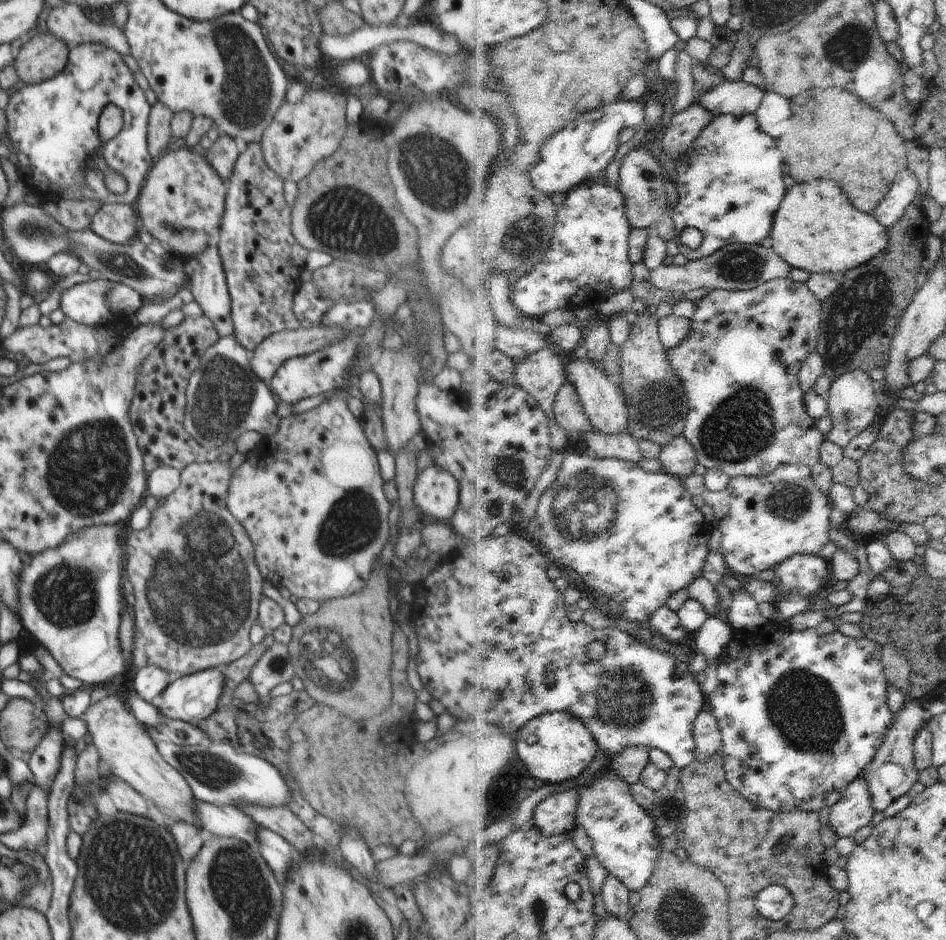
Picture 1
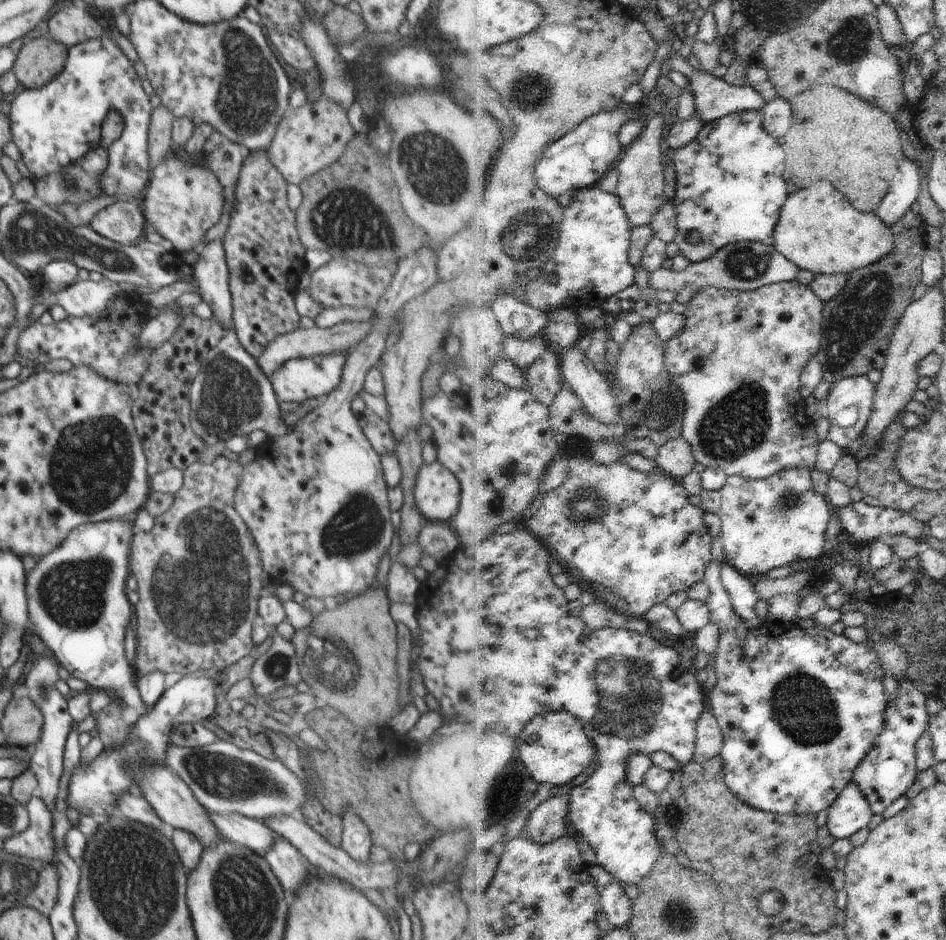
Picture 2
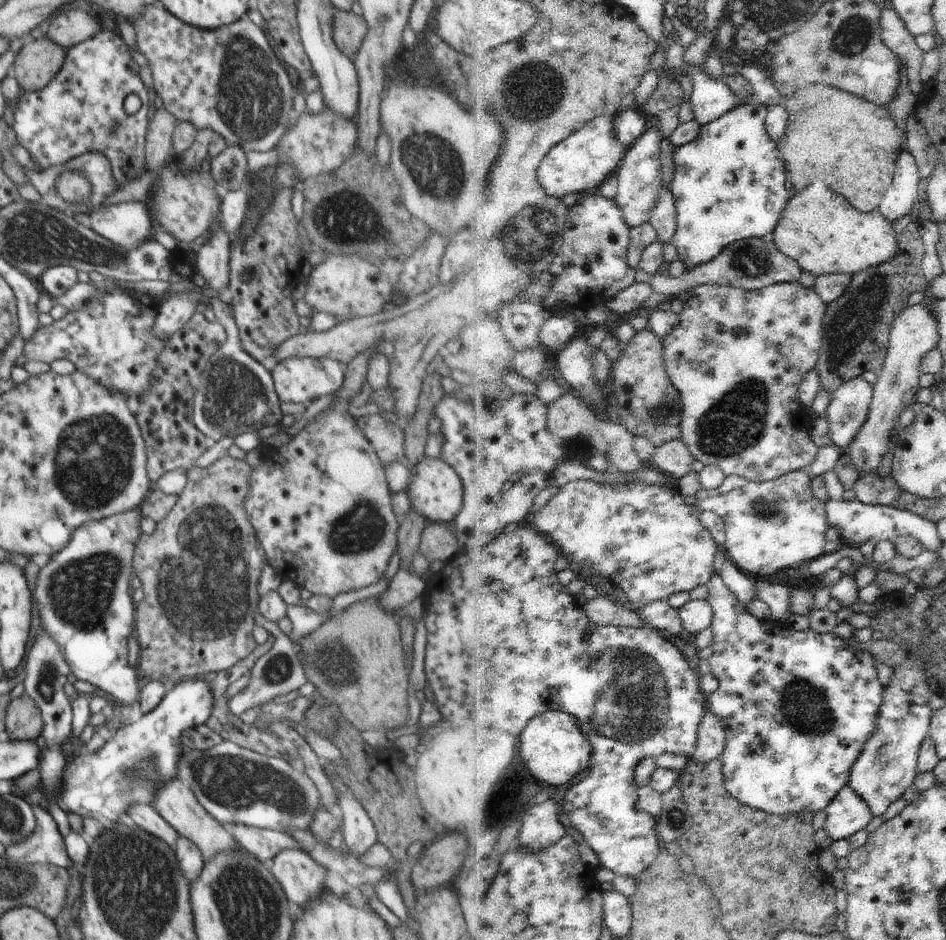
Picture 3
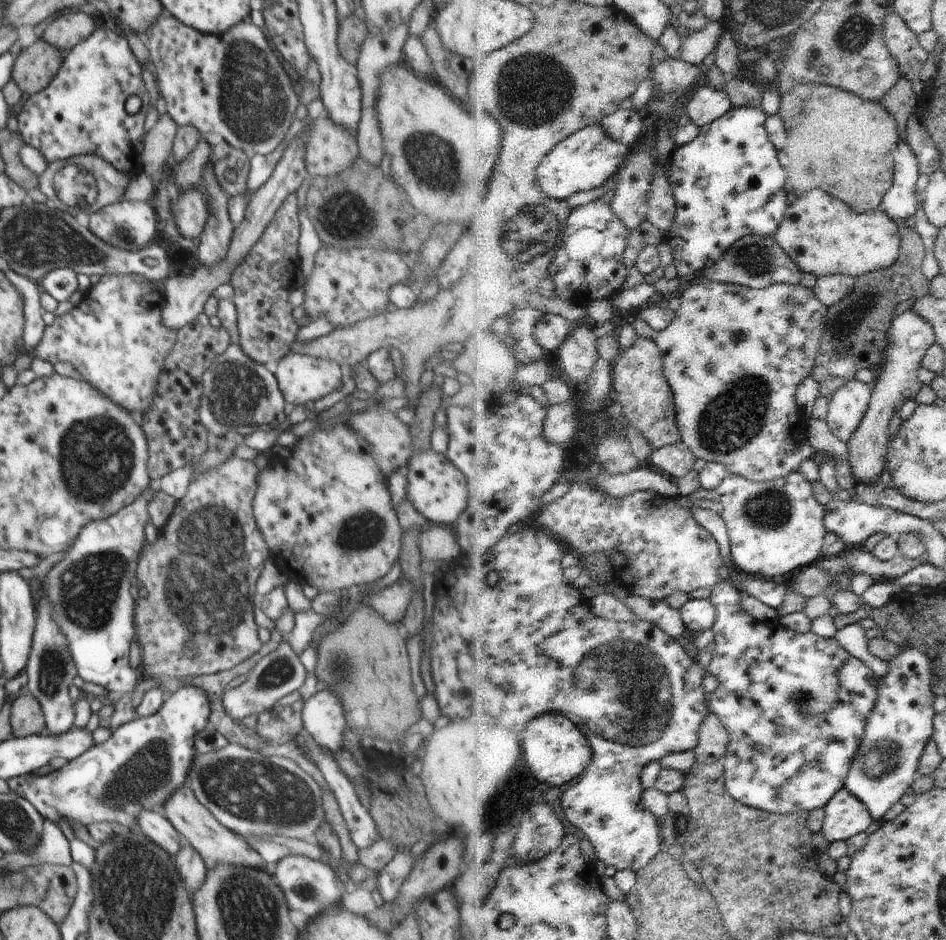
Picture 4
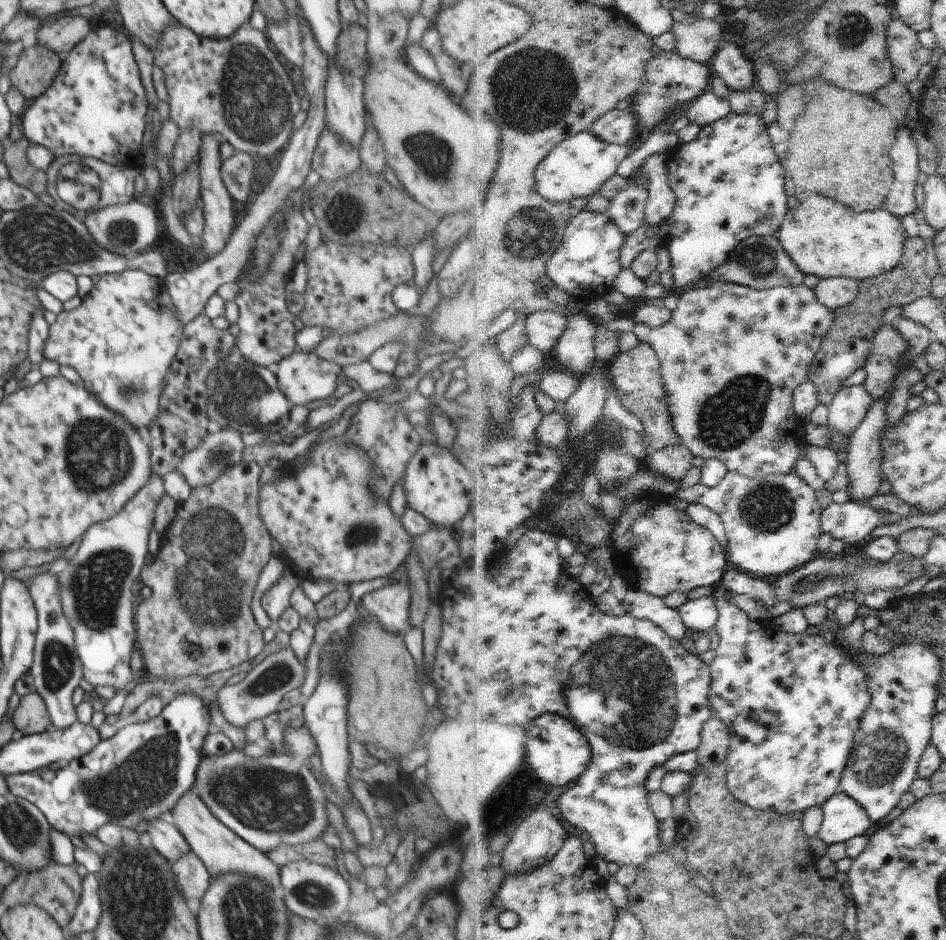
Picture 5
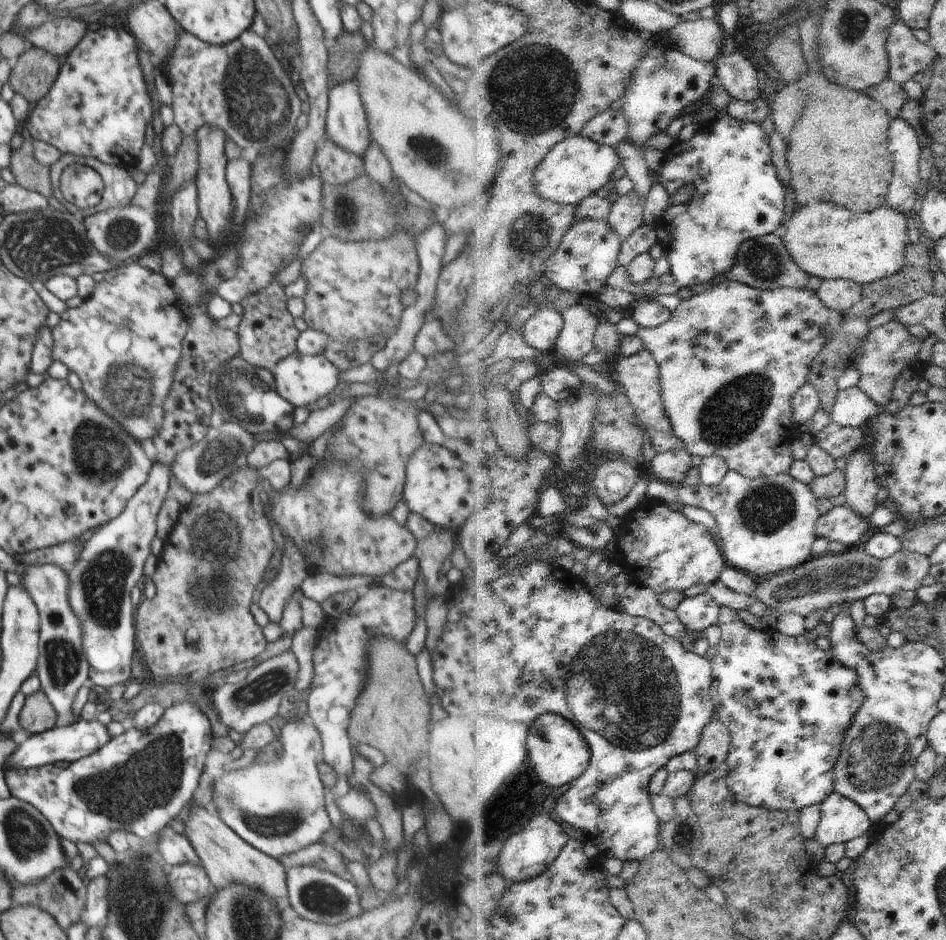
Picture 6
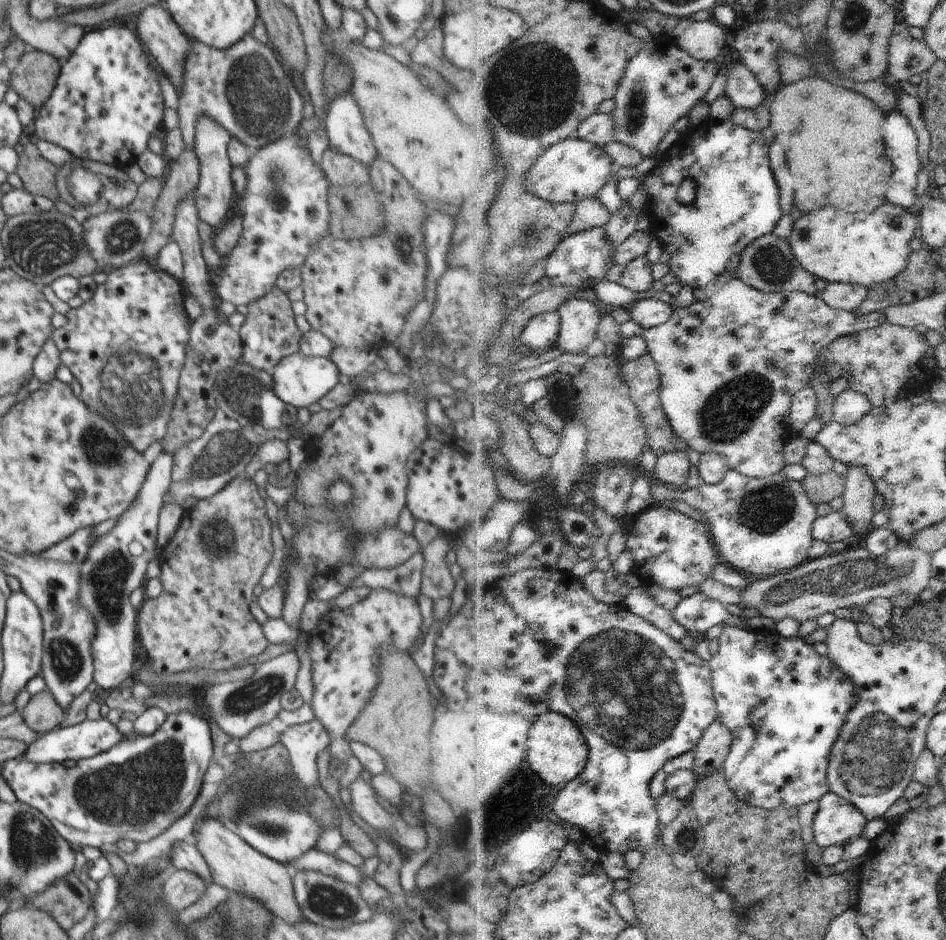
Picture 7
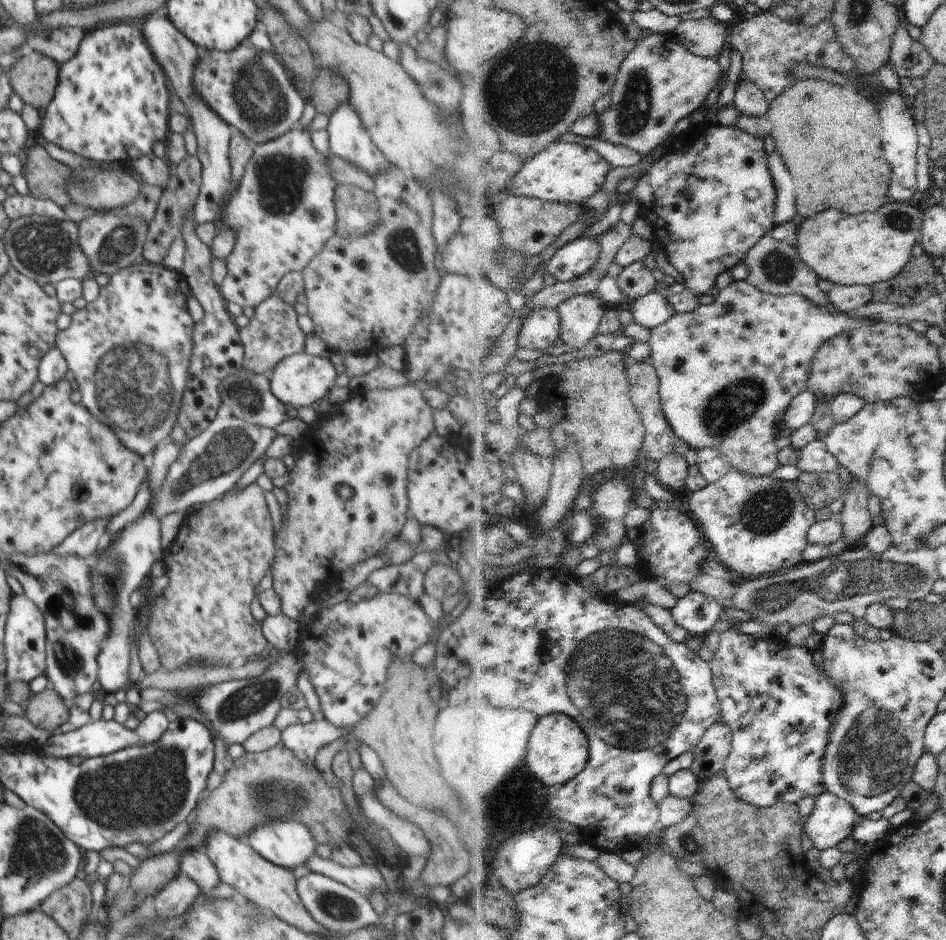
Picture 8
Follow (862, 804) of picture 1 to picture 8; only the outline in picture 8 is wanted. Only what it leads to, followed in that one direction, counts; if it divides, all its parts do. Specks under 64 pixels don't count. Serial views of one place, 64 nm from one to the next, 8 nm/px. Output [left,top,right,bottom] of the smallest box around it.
[805,790,862,851]

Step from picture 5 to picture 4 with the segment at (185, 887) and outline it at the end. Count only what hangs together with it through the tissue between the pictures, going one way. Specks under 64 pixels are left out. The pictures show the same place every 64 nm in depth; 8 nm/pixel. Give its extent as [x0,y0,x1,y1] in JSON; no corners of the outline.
[174,841,207,895]

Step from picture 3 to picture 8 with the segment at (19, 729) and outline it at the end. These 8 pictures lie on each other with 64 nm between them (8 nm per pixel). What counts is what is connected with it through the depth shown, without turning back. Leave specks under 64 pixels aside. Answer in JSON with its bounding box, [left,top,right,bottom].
[24,682,69,732]

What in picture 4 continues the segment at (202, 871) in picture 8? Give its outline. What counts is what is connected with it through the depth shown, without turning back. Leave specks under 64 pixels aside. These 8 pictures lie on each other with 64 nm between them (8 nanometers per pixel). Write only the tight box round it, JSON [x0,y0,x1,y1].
[135,809,184,858]

